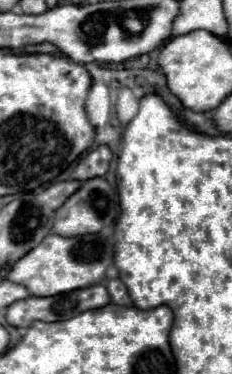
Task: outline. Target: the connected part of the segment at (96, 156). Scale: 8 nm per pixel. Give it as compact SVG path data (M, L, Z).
M97 146L93 150L89 150L87 154L83 154L83 158L79 160L73 178L75 180L89 180L95 176L105 176L105 172L109 170L109 162L111 162L111 150L109 146Z

